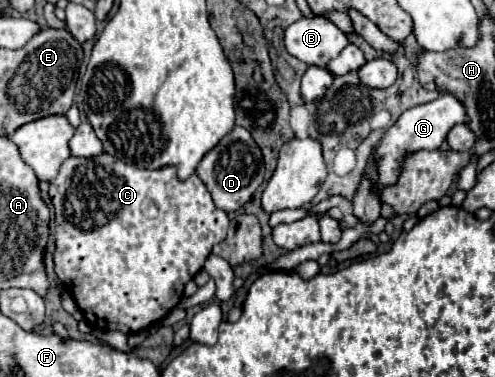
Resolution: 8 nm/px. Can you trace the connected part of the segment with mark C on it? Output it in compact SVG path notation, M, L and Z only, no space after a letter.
M103 153L103 155L97 155L97 157L69 157L61 169L59 169L59 175L51 181L51 187L49 187L49 197L51 197L51 203L55 207L55 225L57 225L57 235L55 235L55 253L53 253L53 261L55 261L55 271L59 275L59 279L63 281L65 289L71 293L71 297L75 299L75 303L79 305L83 317L87 319L89 327L95 329L95 331L121 331L125 335L131 335L131 333L137 333L137 331L143 331L143 329L149 329L153 327L155 323L161 323L167 313L181 301L183 297L183 289L185 289L185 283L191 281L203 267L205 259L209 257L211 253L211 247L215 243L221 243L225 237L227 237L227 229L229 229L229 217L225 211L219 211L211 199L211 193L207 191L205 183L193 173L189 179L179 179L177 177L177 169L175 165L167 165L163 169L139 169L135 165L129 165L129 163L123 163L119 161L117 157L109 155L109 153Z

